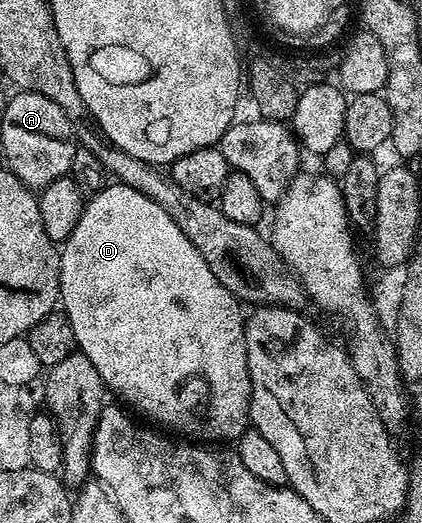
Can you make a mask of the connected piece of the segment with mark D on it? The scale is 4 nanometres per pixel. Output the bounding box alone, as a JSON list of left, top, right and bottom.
[59,183,252,443]

